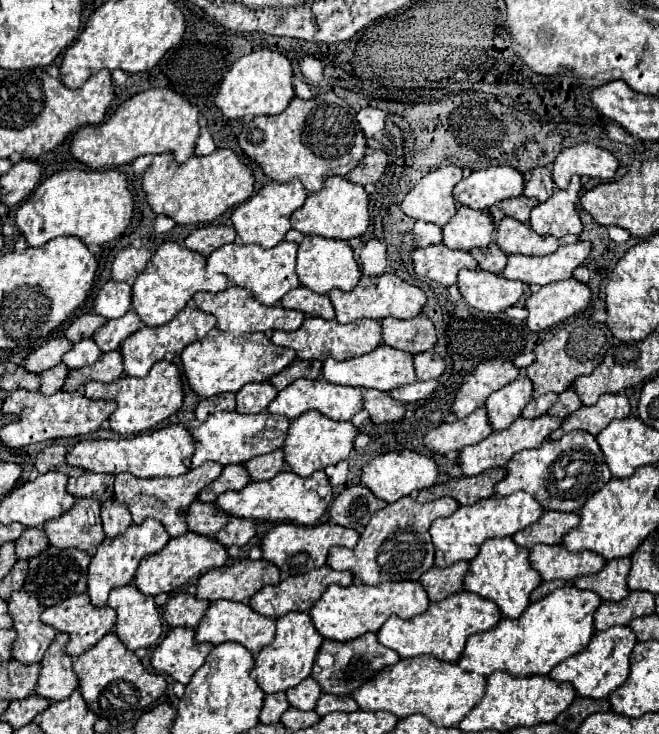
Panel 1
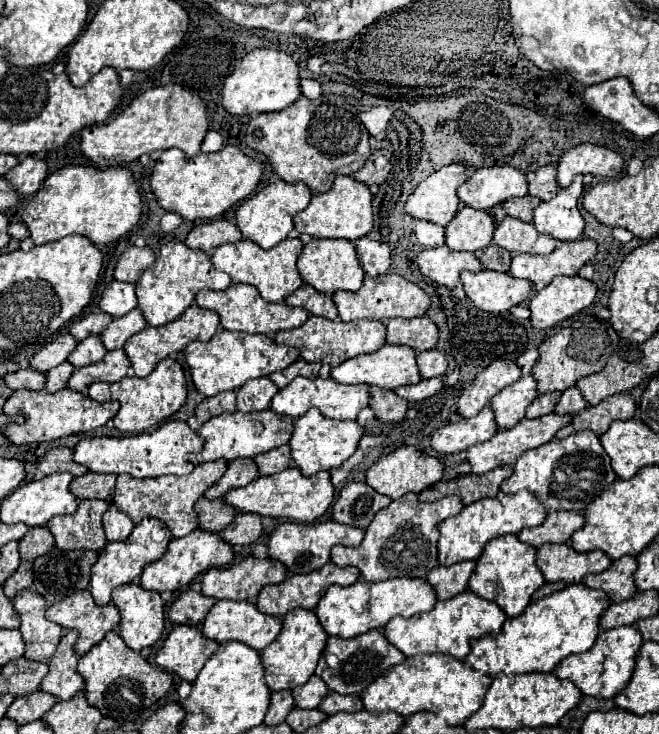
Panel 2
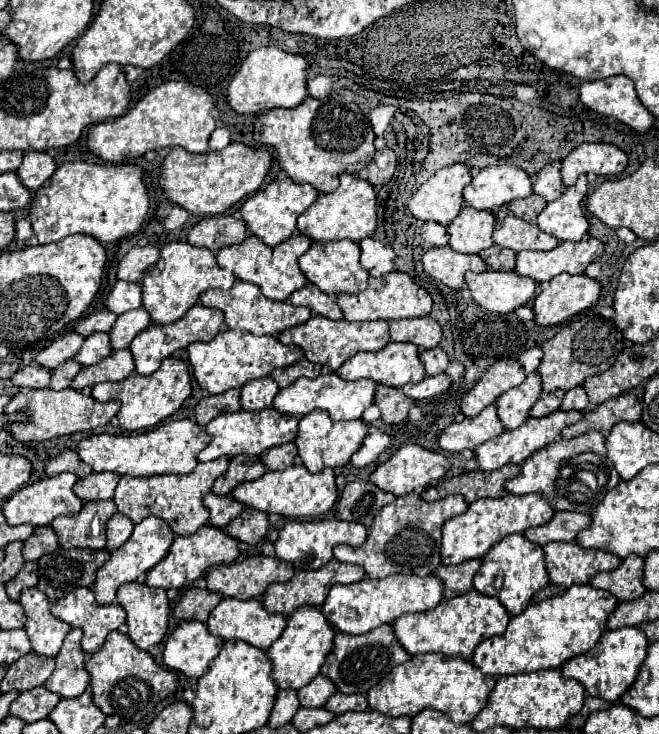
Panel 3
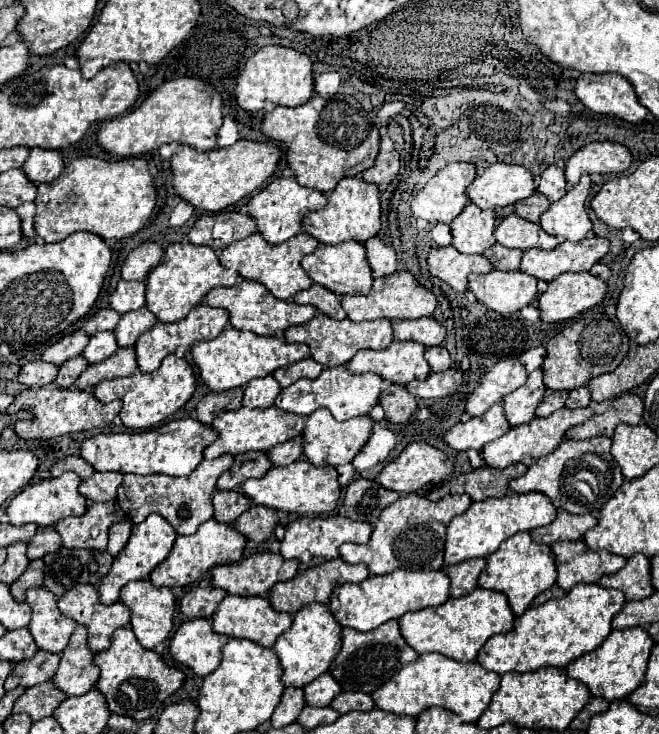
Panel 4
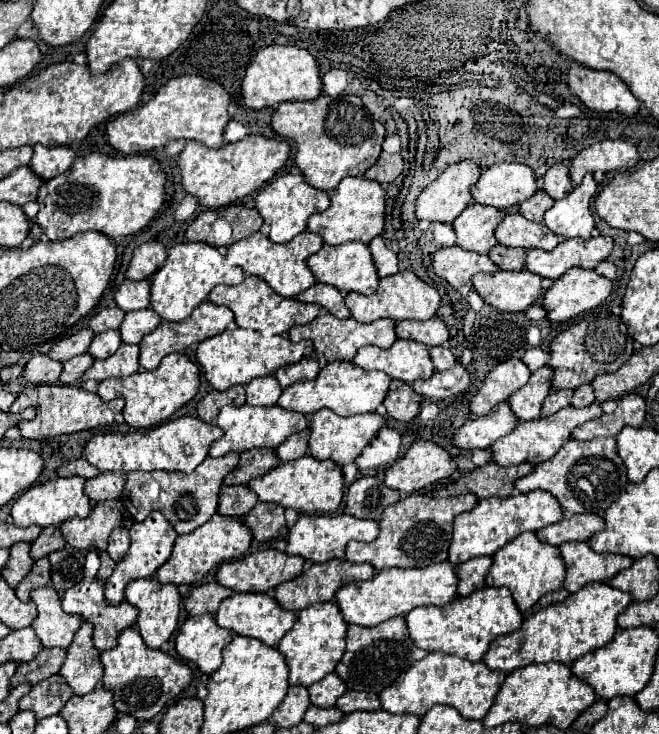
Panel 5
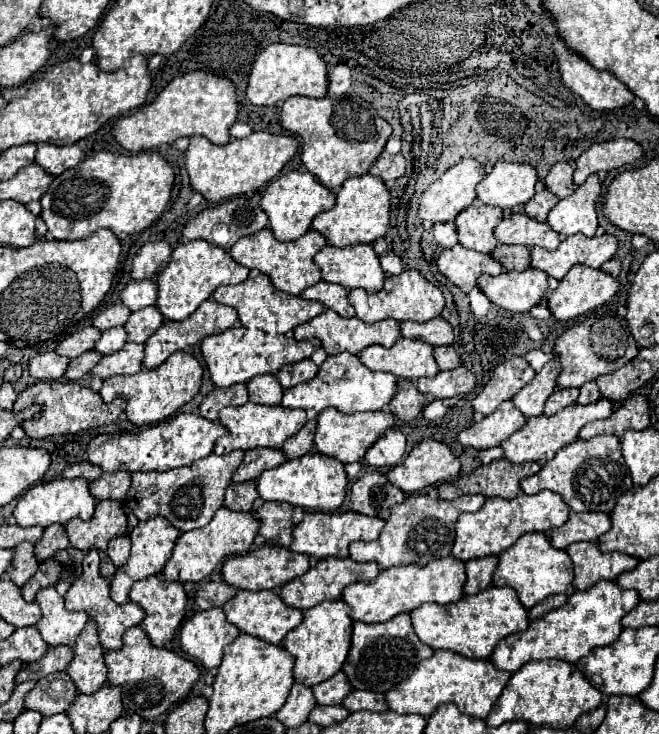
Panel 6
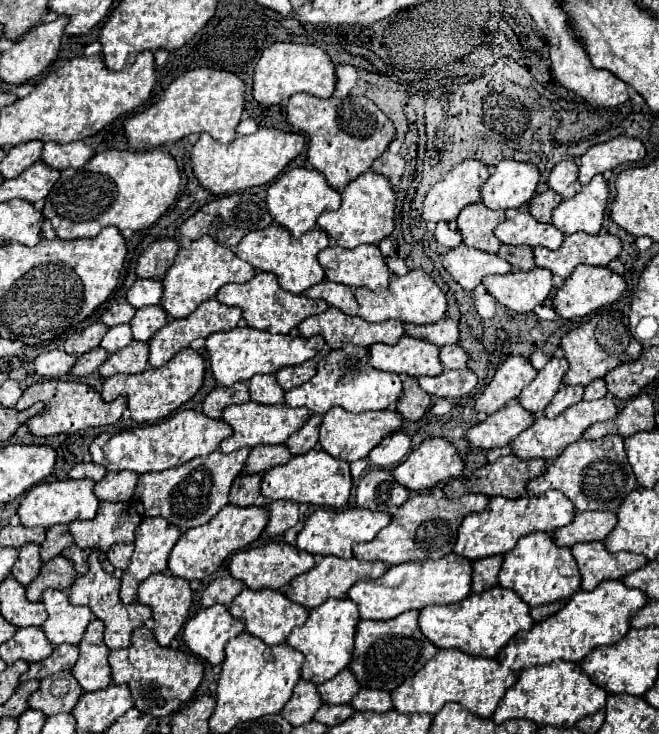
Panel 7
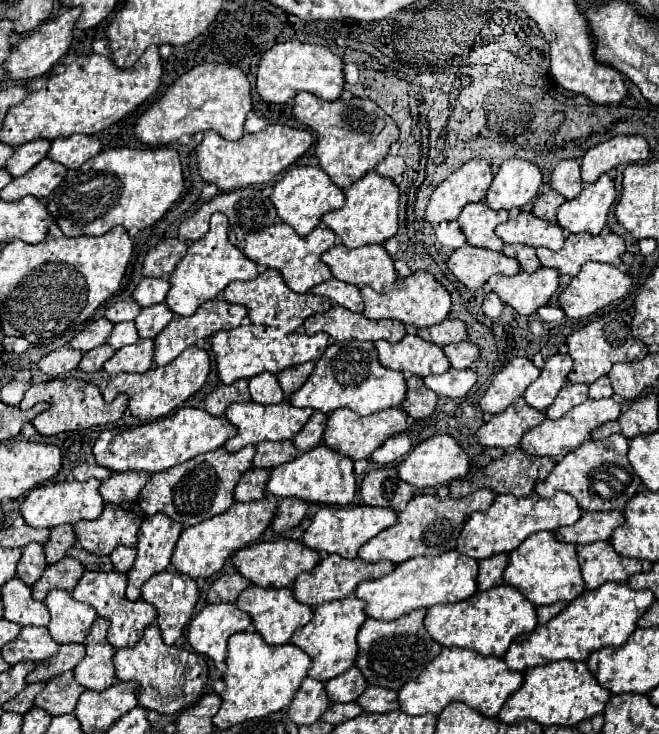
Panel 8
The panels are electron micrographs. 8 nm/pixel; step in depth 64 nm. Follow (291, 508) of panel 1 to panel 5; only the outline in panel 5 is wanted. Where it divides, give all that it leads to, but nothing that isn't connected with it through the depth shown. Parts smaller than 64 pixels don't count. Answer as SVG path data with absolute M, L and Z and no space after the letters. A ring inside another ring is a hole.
M306 454L294 462L278 464L264 476L252 480L248 488L252 488L262 502L274 502L304 514L330 514L336 512L342 502L344 474L340 470L340 464L336 464L334 460L316 460L314 456Z

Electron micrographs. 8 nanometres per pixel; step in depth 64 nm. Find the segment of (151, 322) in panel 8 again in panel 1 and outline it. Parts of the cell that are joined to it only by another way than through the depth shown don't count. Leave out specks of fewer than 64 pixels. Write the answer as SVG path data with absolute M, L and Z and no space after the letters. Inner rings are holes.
M128 312L122 318L116 320L108 320L102 328L98 328L94 332L92 338L96 338L96 344L100 346L102 352L110 352L110 350L118 350L122 340L128 338L130 334L134 334L136 330L140 330L142 322L140 316L136 316L136 312Z

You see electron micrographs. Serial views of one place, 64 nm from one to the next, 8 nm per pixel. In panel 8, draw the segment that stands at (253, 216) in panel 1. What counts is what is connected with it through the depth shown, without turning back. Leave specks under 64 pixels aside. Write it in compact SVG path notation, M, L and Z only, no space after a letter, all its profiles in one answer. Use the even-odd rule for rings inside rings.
M292 166L286 176L276 182L270 198L282 222L290 224L300 236L312 232L320 224L324 212L344 206L344 190L332 184L332 180L322 172L320 166Z

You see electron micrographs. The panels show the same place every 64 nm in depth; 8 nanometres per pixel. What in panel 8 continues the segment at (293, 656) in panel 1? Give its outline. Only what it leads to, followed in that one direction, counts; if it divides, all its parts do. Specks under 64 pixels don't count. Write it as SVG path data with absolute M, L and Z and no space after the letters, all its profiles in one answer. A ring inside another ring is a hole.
M356 596L332 600L328 604L314 608L312 620L304 628L296 630L292 636L292 644L300 646L314 662L308 672L310 678L326 682L326 680L332 680L332 678L340 676L344 670L354 666L356 652L358 652L356 636L358 636L366 618L368 616L364 616L364 600L360 600Z

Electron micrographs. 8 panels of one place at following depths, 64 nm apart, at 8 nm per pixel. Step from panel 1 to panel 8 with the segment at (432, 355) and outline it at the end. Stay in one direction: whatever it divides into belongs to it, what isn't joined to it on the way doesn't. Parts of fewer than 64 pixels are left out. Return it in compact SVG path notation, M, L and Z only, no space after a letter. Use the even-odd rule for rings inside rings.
M460 342L460 344L448 344L444 348L446 356L450 358L450 364L452 368L470 368L474 360L480 358L480 348L472 342Z

